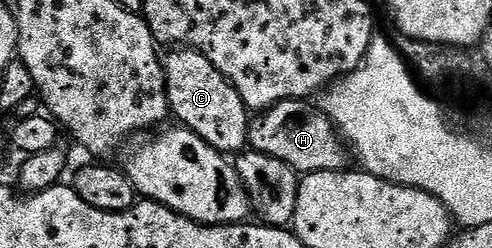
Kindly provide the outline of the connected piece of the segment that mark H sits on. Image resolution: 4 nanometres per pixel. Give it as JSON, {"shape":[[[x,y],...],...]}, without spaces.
{"shape":[[[303,100],[283,101],[273,109],[263,110],[260,117],[251,122],[248,131],[248,145],[262,155],[274,155],[274,159],[282,159],[297,175],[347,170],[350,149],[336,124],[323,111],[315,113],[307,109]]]}

